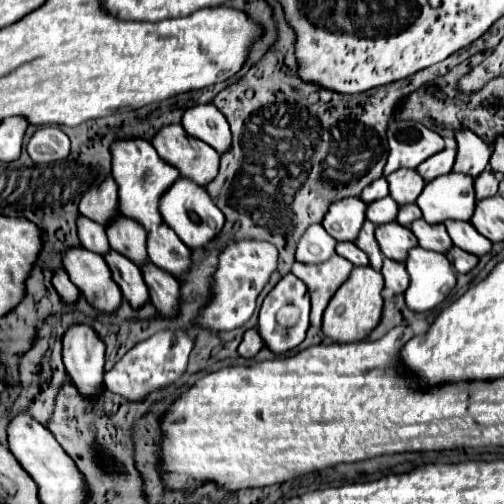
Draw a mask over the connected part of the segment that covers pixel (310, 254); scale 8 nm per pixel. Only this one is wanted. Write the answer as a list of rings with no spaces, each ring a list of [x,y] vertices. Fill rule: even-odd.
[[[313,224],[299,240],[297,260],[311,262],[311,264],[325,262],[335,254],[335,246],[337,246],[337,240],[331,234],[327,234],[327,230],[321,224]]]

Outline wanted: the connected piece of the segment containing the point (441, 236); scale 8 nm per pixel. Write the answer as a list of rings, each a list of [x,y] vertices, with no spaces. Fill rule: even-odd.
[[[423,218],[421,220],[415,220],[411,224],[411,230],[413,234],[417,236],[419,240],[419,246],[425,248],[425,250],[433,250],[433,252],[449,252],[449,248],[453,246],[447,230],[445,230],[445,224],[429,224],[425,222]]]

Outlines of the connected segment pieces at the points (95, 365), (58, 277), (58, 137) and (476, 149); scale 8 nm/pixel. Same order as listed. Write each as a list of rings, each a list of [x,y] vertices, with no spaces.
[[[73,324],[63,334],[63,362],[67,374],[85,398],[93,398],[103,386],[105,342],[87,324]]]
[[[63,268],[53,272],[53,286],[59,292],[59,296],[65,300],[65,304],[73,304],[79,298],[79,290],[73,286],[69,274]]]
[[[43,126],[31,136],[27,144],[27,152],[37,164],[57,162],[69,156],[69,138],[57,126]]]
[[[465,128],[455,132],[455,140],[457,140],[457,158],[453,172],[463,172],[477,178],[489,164],[489,156],[491,156],[489,144],[483,138],[479,138],[475,132]]]

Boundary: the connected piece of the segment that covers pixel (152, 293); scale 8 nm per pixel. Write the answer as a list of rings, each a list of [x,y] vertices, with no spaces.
[[[145,262],[145,266],[141,266],[143,272],[143,280],[149,288],[149,298],[155,304],[157,312],[161,314],[177,314],[177,306],[179,306],[179,282],[173,274],[169,274],[167,270],[161,270],[159,266],[153,266],[153,262]]]

